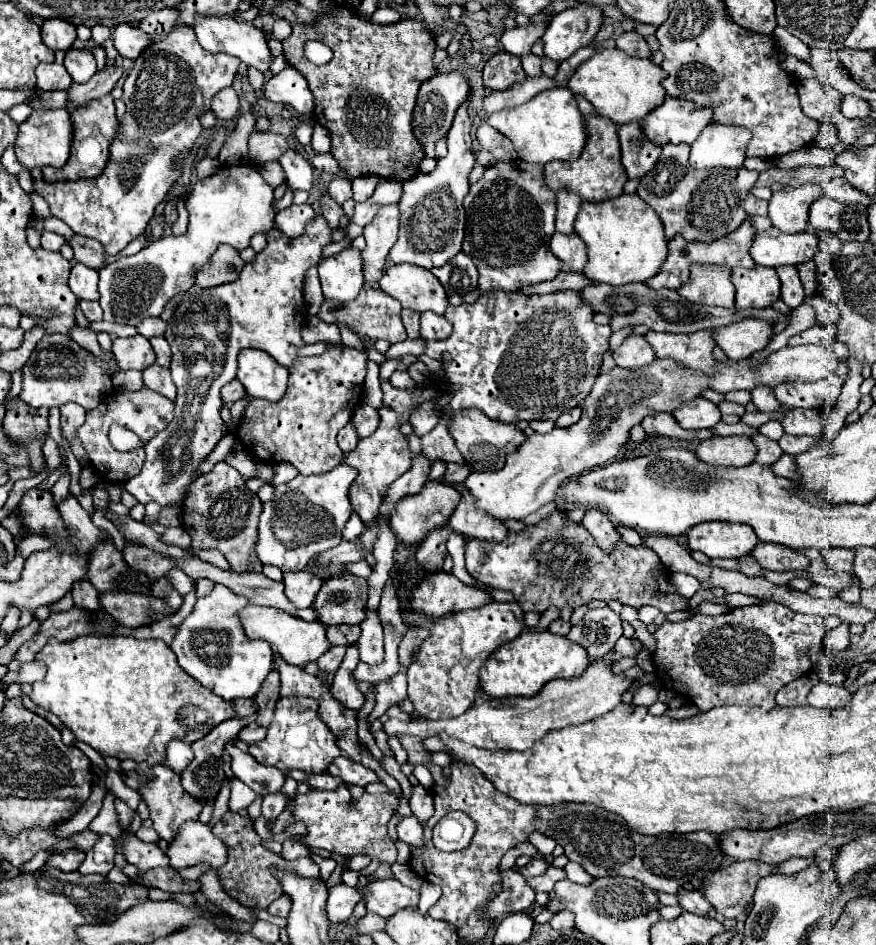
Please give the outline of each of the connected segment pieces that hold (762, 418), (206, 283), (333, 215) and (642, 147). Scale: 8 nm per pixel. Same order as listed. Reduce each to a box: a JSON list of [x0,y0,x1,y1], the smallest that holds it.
[[741,409,785,428],[195,246,243,288],[321,194,345,228],[619,122,661,180]]

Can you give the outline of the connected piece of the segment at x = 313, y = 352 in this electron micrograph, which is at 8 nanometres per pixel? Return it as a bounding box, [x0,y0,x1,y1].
[299,342,329,357]

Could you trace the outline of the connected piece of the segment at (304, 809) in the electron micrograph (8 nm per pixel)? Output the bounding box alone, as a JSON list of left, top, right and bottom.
[275,784,399,864]

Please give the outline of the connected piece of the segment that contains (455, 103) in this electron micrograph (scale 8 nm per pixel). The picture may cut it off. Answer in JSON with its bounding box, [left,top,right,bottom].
[413,70,469,158]

